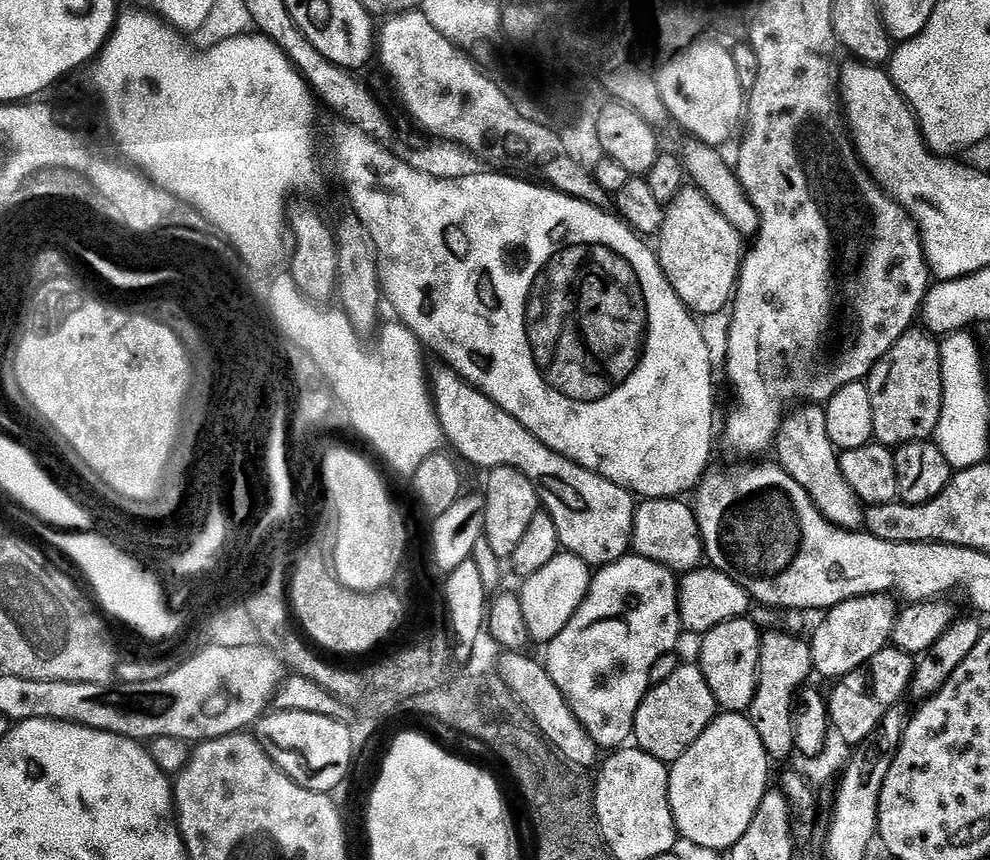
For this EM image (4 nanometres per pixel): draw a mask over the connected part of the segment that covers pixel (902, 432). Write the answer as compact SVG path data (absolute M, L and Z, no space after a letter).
M913 326L894 342L890 351L880 359L866 377L870 394L870 410L874 410L875 443L887 446L913 444L919 440L931 441L936 434L942 408L942 362L940 361L941 341L920 326Z

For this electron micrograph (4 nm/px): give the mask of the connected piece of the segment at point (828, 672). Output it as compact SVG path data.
M880 593L848 599L829 609L825 613L826 618L810 636L813 671L818 676L820 674L829 680L837 680L863 667L878 650L887 647L898 611L897 603L895 605L893 601L893 597Z

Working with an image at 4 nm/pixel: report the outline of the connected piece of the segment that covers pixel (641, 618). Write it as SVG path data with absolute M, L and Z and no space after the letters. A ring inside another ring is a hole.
M635 554L624 556L613 564L605 564L592 577L582 606L566 622L566 630L558 638L547 641L546 667L554 686L562 690L570 710L594 738L602 750L623 748L633 739L635 714L650 689L650 668L658 658L677 651L676 643L682 637L680 627L680 585L677 573L650 558Z

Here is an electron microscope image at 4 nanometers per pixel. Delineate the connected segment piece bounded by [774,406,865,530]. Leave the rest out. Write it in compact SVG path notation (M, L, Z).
M802 406L793 411L776 433L774 443L775 459L779 467L790 478L794 478L794 482L798 482L802 490L806 490L814 506L830 523L849 530L859 529L865 523L865 509L854 490L850 490L846 478L842 478L841 453L830 442L830 434L826 434L826 414L823 407Z

